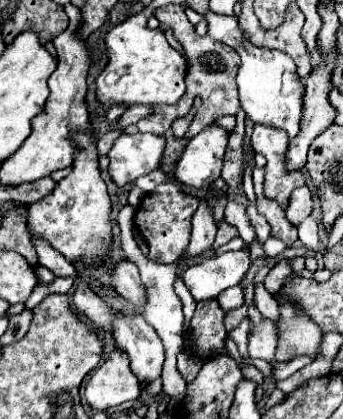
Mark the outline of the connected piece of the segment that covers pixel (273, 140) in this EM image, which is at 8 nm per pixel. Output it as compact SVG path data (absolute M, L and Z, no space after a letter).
M255 125L251 145L257 153L265 155L265 191L267 199L279 203L283 209L289 207L289 197L293 189L305 187L305 175L301 169L287 169L287 135L273 127Z

